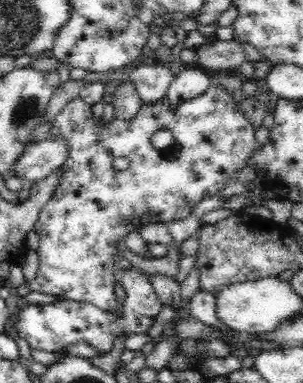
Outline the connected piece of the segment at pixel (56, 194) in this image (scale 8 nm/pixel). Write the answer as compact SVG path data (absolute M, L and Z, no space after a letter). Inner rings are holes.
M211 84L207 91L196 98L179 102L176 105L170 104L166 97L156 100L154 104L144 104L142 102L140 110L136 116L133 116L129 121L120 120L114 117L111 121L105 122L104 116L99 116L97 119L92 113L92 106L84 103L80 97L68 101L62 109L56 114L53 122L50 122L48 133L50 136L62 137L68 146L68 157L64 160L62 166L56 168L56 175L60 175L60 182L58 186L52 190L52 196L47 200L47 203L41 208L38 220L35 222L33 230L38 236L38 246L36 248L39 256L39 271L36 273L35 279L30 282L30 288L34 292L44 292L44 294L56 294L62 299L69 301L76 301L80 303L92 303L104 312L112 312L112 315L117 316L116 322L120 324L122 312L114 312L116 308L122 308L123 304L116 302L114 295L114 283L116 280L113 276L113 269L116 268L116 258L118 258L119 243L125 244L125 237L131 232L141 234L142 228L146 228L148 224L167 224L167 226L174 221L185 219L195 208L199 202L208 196L216 196L225 188L226 184L232 179L234 180L235 174L241 171L250 158L250 154L256 149L256 143L259 139L259 132L256 130L252 123L248 120L241 119L236 104L234 104L234 97L226 93L222 87L216 87ZM117 158L127 158L130 160L129 168L125 171L114 169L114 161Z

